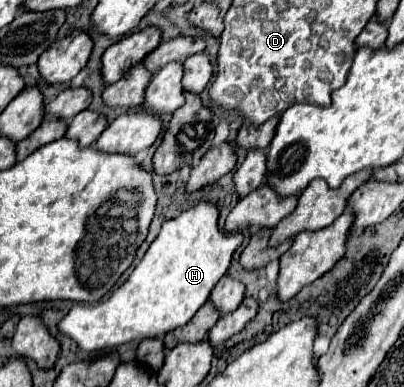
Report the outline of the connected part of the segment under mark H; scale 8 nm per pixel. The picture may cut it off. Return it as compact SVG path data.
M200 202L162 224L160 234L122 286L102 302L74 304L60 320L58 330L88 354L116 350L128 342L138 344L146 338L162 338L168 332L186 326L196 310L208 300L212 288L226 274L230 258L240 244L242 234L224 234L218 230L218 208Z

